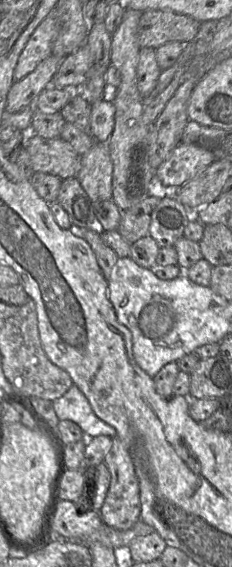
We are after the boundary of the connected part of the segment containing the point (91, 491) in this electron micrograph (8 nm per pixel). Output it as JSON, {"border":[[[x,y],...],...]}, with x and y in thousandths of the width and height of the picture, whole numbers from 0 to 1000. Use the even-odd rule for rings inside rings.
{"border":[[[448,815],[353,827],[366,840],[366,866],[332,885],[345,901],[405,898],[431,903],[461,873],[478,836]]]}

